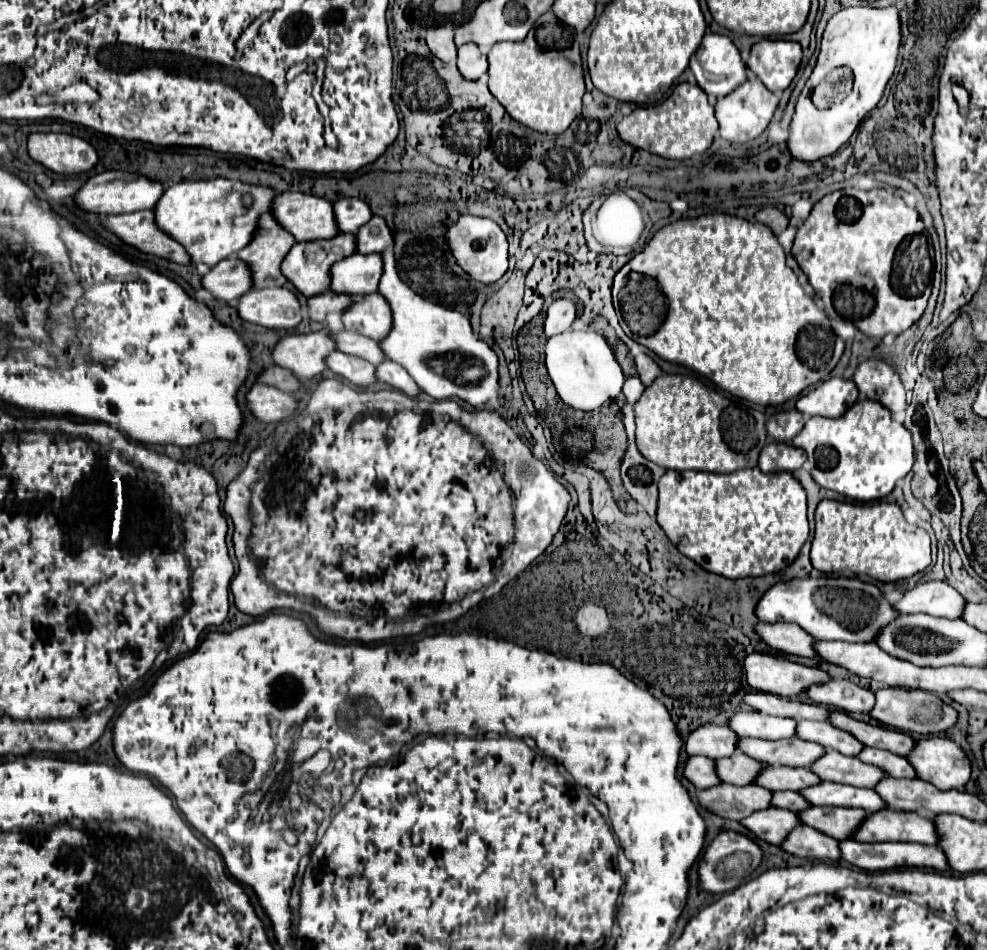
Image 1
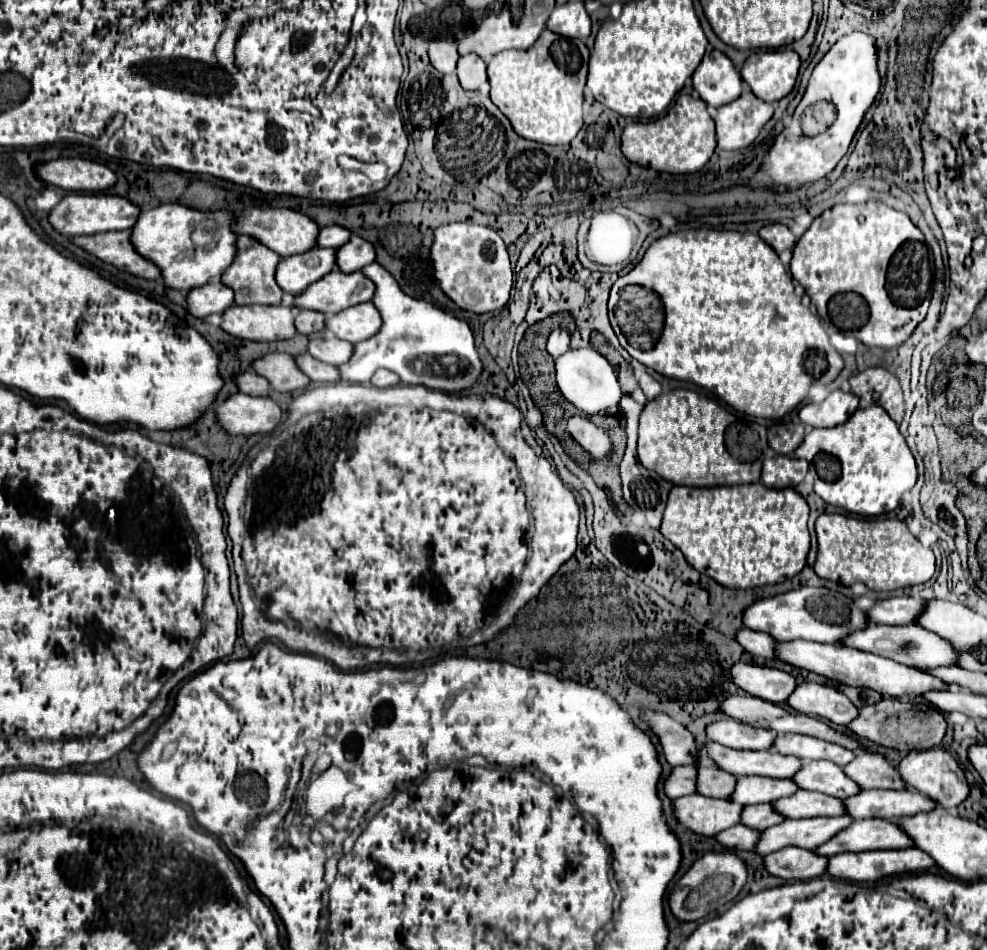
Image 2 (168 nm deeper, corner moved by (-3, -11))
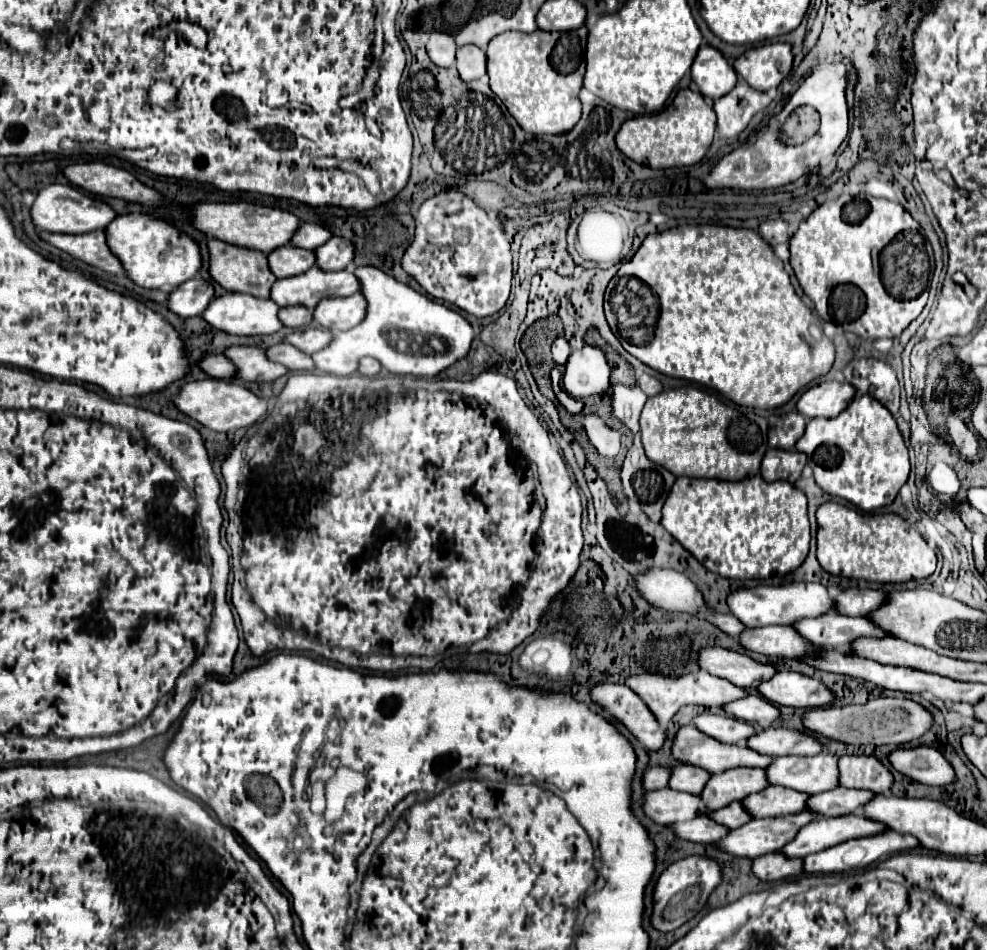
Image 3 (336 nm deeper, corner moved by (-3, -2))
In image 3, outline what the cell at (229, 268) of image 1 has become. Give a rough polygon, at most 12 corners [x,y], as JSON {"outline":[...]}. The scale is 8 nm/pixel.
{"outline":[[190,279],[172,291],[168,307],[180,317],[206,311],[214,287]]}

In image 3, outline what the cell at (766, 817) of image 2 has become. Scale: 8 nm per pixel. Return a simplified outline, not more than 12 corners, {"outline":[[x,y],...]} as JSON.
{"outline":[[734,801],[710,813],[710,819],[730,829],[746,825],[752,817]]}

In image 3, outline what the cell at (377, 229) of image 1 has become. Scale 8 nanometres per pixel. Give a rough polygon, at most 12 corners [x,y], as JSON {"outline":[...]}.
{"outline":[[332,237],[316,249],[324,271],[348,269],[356,247],[346,237]]}

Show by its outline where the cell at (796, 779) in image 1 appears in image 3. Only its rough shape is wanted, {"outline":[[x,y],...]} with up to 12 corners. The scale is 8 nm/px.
{"outline":[[752,767],[712,775],[702,807],[712,813],[766,789],[766,771]]}

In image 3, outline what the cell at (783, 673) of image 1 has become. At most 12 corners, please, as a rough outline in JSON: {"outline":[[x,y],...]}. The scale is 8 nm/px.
{"outline":[[702,649],[698,665],[744,689],[778,673],[744,653]]}

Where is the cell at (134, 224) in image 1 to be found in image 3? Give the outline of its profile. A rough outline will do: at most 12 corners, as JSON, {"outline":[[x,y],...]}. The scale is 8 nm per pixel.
{"outline":[[104,229],[66,235],[40,233],[54,247],[124,275],[124,267],[106,243]]}

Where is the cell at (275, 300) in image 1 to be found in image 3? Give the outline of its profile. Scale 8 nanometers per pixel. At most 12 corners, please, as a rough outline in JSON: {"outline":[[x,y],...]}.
{"outline":[[244,293],[212,299],[204,319],[234,335],[284,325],[272,299]]}

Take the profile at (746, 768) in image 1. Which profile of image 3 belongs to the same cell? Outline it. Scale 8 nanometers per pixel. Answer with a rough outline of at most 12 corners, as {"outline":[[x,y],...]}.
{"outline":[[694,765],[672,769],[670,787],[700,795],[712,775]]}

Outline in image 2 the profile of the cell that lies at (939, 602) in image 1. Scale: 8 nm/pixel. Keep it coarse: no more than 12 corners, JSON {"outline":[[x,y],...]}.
{"outline":[[910,596],[874,604],[866,616],[874,624],[914,624],[926,602]]}

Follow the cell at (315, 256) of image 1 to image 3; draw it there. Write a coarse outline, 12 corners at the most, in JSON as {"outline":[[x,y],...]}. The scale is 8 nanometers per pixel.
{"outline":[[282,245],[268,255],[278,279],[314,267],[314,251]]}

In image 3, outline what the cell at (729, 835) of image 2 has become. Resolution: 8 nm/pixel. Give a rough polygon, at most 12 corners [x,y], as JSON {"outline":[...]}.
{"outline":[[706,815],[674,823],[680,839],[716,843],[730,833]]}

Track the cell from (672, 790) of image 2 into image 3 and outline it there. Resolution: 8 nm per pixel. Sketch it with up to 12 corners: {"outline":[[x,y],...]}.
{"outline":[[650,767],[644,773],[648,791],[668,787],[670,769]]}

